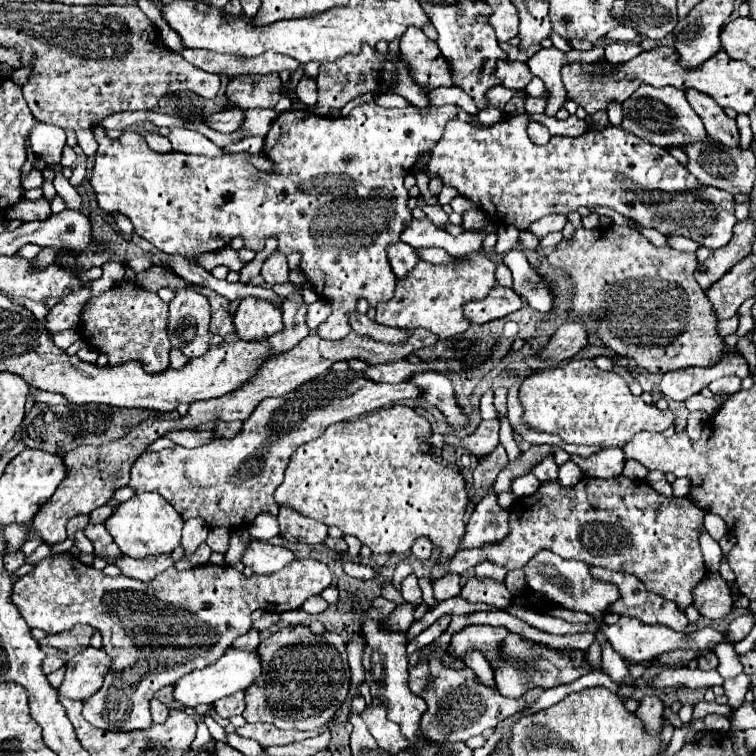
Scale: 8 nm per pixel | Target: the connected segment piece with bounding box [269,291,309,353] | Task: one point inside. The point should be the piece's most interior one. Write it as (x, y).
(294, 310)

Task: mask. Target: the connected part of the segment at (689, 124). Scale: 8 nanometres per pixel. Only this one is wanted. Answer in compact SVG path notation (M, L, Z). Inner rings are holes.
M641 85L629 99L623 101L623 129L635 133L641 139L647 139L649 143L657 147L683 147L691 141L703 141L707 137L705 127L701 123L701 117L693 111L689 101L685 99L685 93L681 89L673 87L651 87Z

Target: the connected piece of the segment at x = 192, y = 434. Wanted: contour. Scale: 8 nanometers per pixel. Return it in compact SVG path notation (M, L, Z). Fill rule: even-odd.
M169 431L167 433L169 439L173 439L175 443L179 443L181 447L201 447L209 441L215 439L213 431Z

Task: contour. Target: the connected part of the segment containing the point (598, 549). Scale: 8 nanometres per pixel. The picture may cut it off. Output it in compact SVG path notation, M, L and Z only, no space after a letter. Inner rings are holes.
M619 475L613 479L583 477L575 487L561 487L559 481L551 481L551 483L543 483L535 495L519 499L513 505L511 521L509 521L511 533L501 543L487 545L481 549L459 549L453 555L453 559L449 559L447 563L441 563L441 565L435 563L429 579L433 583L445 577L447 573L463 575L483 559L489 559L511 571L527 565L527 561L533 559L533 555L539 553L541 549L549 549L551 553L557 553L563 559L577 559L577 561L585 561L587 565L631 573L637 579L641 579L649 591L661 597L667 597L669 601L675 601L677 607L685 611L689 605L693 605L695 585L703 581L707 575L703 553L699 549L699 527L703 525L703 515L705 511L693 505L691 501L679 499L679 497L663 497L651 485L643 481L631 481L625 475Z

